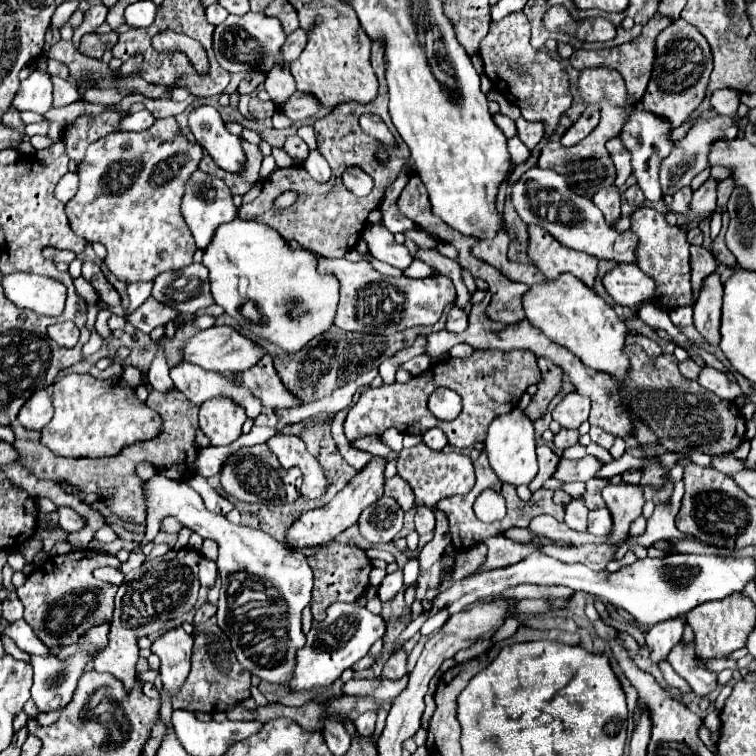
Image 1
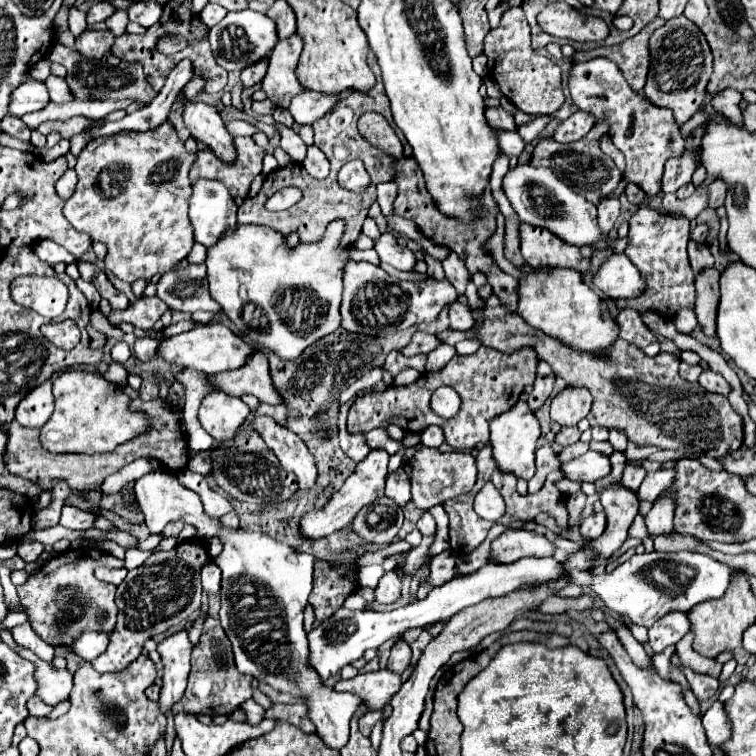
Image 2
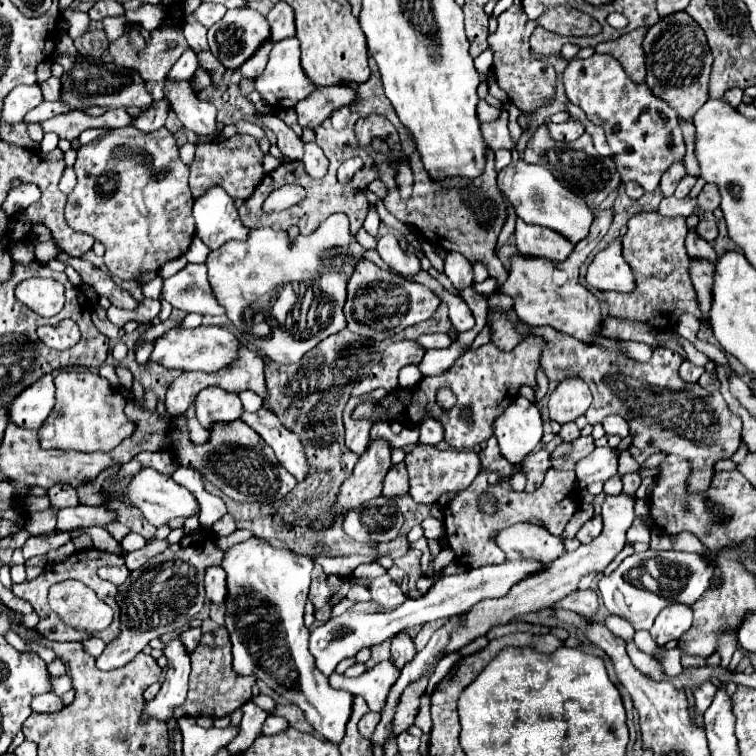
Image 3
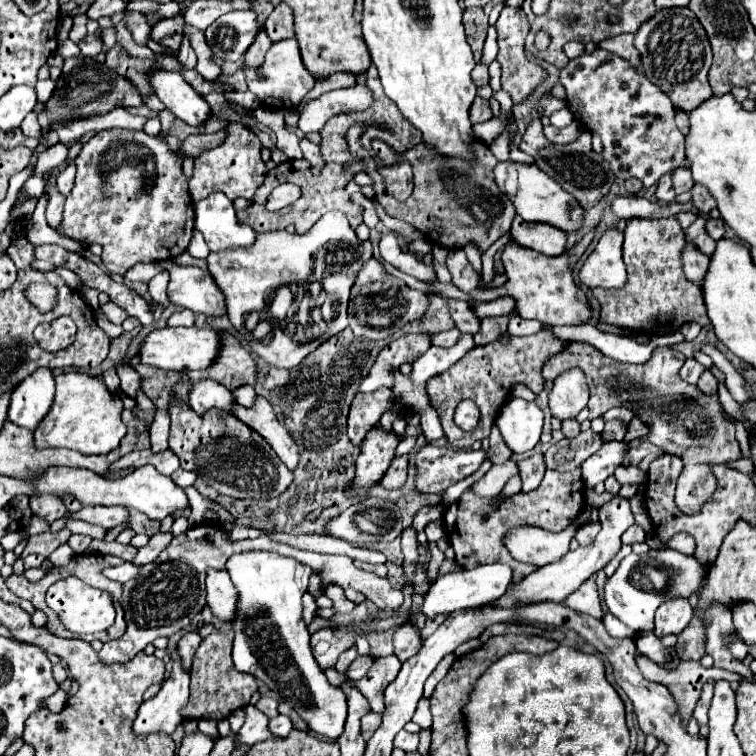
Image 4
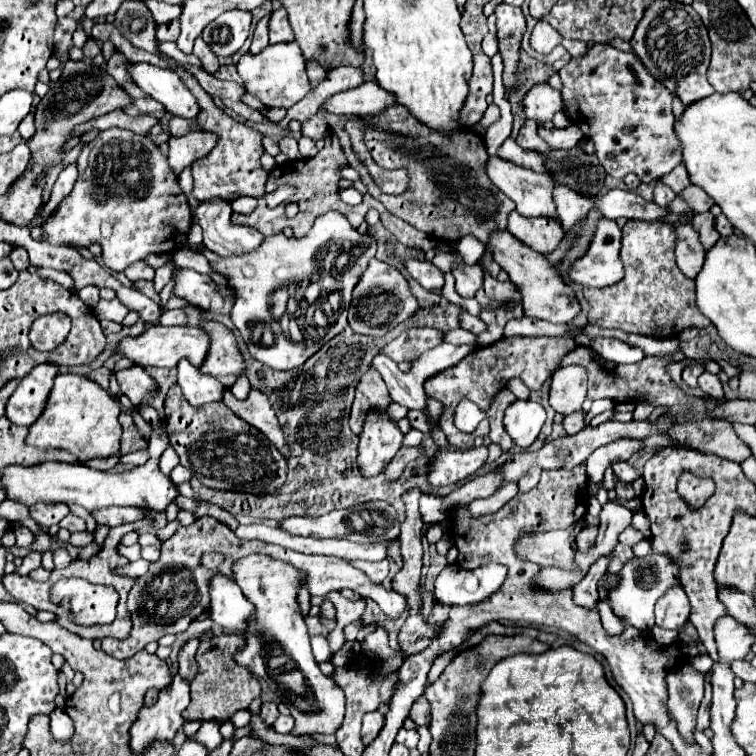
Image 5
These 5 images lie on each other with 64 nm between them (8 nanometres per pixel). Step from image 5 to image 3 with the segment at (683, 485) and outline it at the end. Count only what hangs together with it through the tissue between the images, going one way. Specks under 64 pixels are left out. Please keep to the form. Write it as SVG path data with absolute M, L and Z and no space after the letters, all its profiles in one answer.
M538 326L532 330L532 334L544 336L548 342L548 346L542 352L542 370L546 372L548 380L564 380L566 376L582 376L588 382L590 392L594 396L592 404L586 412L588 424L598 424L608 414L620 414L630 422L630 432L634 432L634 446L646 448L646 444L648 444L656 450L666 452L666 454L682 456L690 462L692 472L690 472L686 492L690 492L690 494L706 492L715 473L714 464L718 460L732 458L734 452L738 450L738 446L740 446L740 420L736 416L720 416L720 404L726 404L724 398L720 396L720 392L706 392L698 384L688 384L678 376L678 368L684 362L684 358L678 352L658 346L654 350L652 358L646 364L640 364L640 362L634 362L630 358L620 356L616 350L604 350L604 348L594 346L594 344L578 342L572 336L560 334L558 330L554 330L550 326Z

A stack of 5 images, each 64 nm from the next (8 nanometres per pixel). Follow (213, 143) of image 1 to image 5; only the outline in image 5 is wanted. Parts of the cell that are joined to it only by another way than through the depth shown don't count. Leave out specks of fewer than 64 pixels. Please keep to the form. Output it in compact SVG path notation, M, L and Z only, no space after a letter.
M128 62L126 68L134 84L150 98L164 104L170 114L182 118L194 118L198 114L200 108L196 104L196 98L172 70L146 62Z

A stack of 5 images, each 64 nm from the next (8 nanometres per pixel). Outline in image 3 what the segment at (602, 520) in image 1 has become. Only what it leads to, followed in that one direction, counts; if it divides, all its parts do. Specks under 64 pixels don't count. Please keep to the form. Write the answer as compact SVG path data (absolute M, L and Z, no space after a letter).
M594 516L590 518L576 534L576 538L582 542L582 544L588 544L590 540L594 540L598 534L602 532L602 518L600 516Z

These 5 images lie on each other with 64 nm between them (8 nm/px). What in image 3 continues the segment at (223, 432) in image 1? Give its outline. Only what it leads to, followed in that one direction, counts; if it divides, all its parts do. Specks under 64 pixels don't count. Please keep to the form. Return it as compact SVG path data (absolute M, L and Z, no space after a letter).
M204 388L194 398L196 418L204 428L210 428L214 422L230 422L238 420L242 410L242 402L238 394L222 392L222 388Z

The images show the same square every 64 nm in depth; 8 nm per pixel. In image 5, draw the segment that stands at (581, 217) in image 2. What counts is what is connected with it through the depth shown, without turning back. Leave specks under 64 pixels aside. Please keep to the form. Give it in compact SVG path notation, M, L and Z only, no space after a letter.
M498 156L488 158L486 174L500 192L504 192L510 200L514 200L516 210L522 216L556 218L550 176L520 168Z

